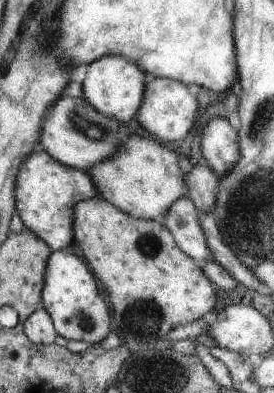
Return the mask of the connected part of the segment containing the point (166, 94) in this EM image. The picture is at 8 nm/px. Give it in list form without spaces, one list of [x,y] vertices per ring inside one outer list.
[[[148,77],[144,97],[137,109],[135,120],[150,135],[162,141],[178,141],[186,137],[196,113],[196,99],[186,91],[186,84],[170,79]]]

